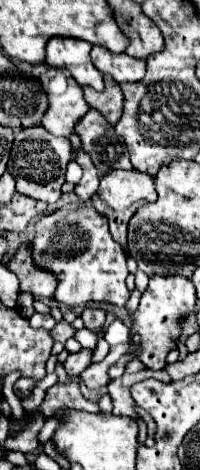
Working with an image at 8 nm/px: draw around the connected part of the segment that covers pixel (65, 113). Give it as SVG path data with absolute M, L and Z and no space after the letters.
M49 67L37 79L47 93L47 113L41 119L41 125L55 137L69 137L73 133L75 121L87 113L89 105L83 99L81 87L71 79L71 73L65 67Z

